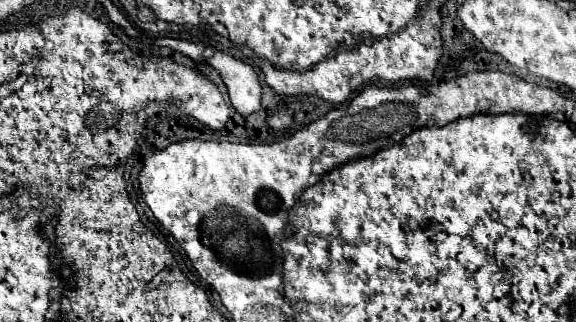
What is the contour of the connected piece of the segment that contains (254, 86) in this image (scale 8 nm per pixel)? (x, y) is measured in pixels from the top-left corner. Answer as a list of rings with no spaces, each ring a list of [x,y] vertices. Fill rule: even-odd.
[[[216,52],[210,60],[210,66],[214,66],[226,88],[228,88],[228,96],[232,106],[242,114],[254,114],[260,110],[260,98],[262,98],[262,86],[258,80],[258,74],[252,66],[244,64],[242,60],[232,58],[226,52]]]

